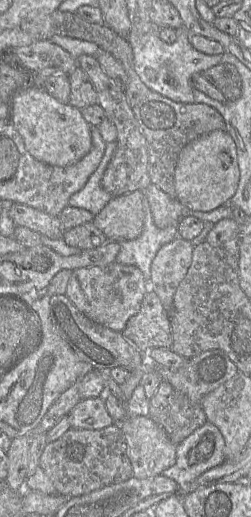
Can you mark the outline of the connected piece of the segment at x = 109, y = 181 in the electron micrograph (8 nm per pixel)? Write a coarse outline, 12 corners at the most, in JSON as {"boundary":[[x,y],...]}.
{"boundary":[[95,56],[76,59],[117,129],[101,179],[113,197],[151,184],[147,144],[125,92]]}

